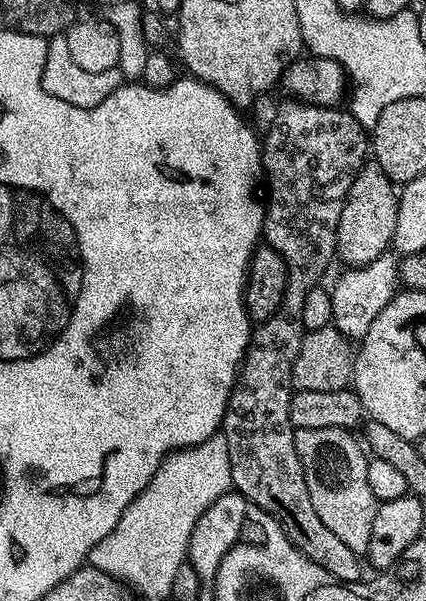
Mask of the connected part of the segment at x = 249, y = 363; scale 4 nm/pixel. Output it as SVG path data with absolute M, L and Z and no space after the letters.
M293 99L278 109L274 122L270 125L262 141L262 168L264 170L264 193L270 196L265 202L266 218L262 227L265 244L278 252L288 267L288 287L282 300L282 306L266 321L253 330L250 346L246 349L246 358L238 371L238 379L226 404L226 414L222 420L220 432L228 443L228 463L232 463L232 486L243 497L248 498L256 507L272 515L286 532L291 541L308 560L324 567L328 575L343 583L358 583L363 580L359 554L353 553L316 515L312 507L312 495L308 495L308 483L304 479L304 467L300 455L296 455L294 425L290 422L290 398L292 389L290 376L292 363L300 355L300 343L304 336L301 312L308 291L317 286L326 268L336 257L338 247L338 224L342 200L352 187L352 179L368 161L368 133L345 108L320 107Z

